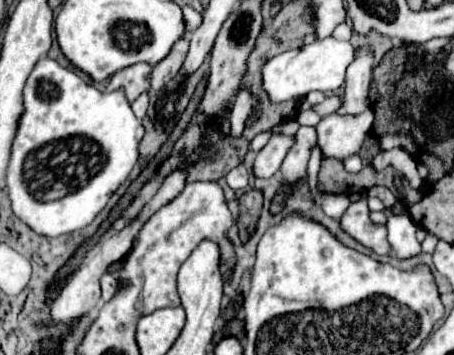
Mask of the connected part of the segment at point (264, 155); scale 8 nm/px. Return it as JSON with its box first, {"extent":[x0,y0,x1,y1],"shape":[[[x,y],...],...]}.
{"extent":[254,133,294,177],"shape":[[[282,133],[272,135],[268,145],[256,155],[254,175],[256,177],[272,177],[280,169],[284,157],[292,145],[294,145],[294,137],[282,135]]]}

